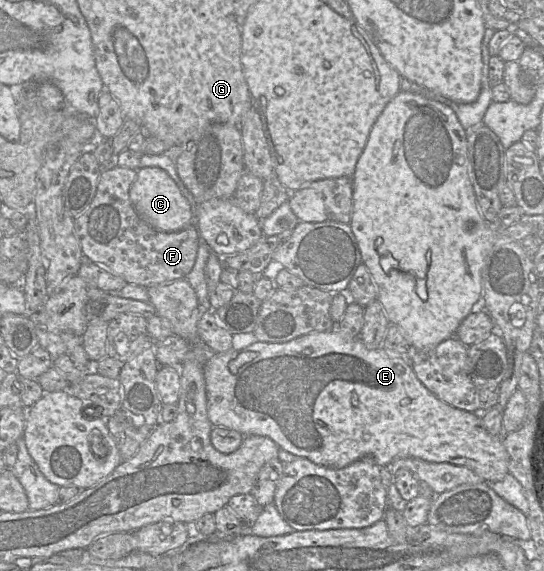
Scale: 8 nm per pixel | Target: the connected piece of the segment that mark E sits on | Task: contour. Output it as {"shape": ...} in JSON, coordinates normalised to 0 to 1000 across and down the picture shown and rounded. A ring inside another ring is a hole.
{"shape":[[[618,573],[605,581],[572,583],[522,601],[472,597],[447,611],[426,609],[415,616],[388,618],[373,643],[382,704],[382,730],[392,748],[410,746],[439,755],[447,762],[493,765],[515,786],[603,820],[629,821],[669,802],[684,804],[699,818],[713,818],[730,802],[756,800],[794,811],[829,811],[858,818],[882,834],[892,846],[923,841],[936,828],[934,797],[923,774],[925,764],[906,764],[899,758],[884,739],[882,723],[836,715],[800,694],[772,669],[757,641],[743,632],[739,622],[746,622],[746,618],[711,615],[702,608],[678,611],[660,590],[634,588]],[[443,616],[465,616],[469,618],[469,625],[441,643],[434,653],[426,653],[421,637]]]}

